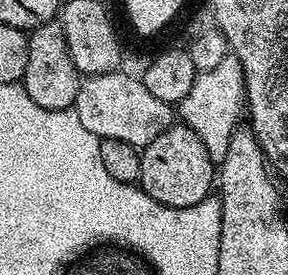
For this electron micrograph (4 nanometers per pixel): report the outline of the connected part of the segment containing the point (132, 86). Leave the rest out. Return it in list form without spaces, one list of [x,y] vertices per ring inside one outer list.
[[[122,71],[85,77],[72,110],[99,139],[118,138],[140,150],[175,123],[176,112],[171,105],[153,97],[139,77]]]

